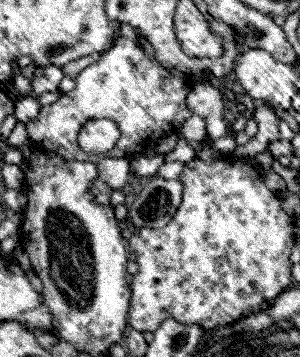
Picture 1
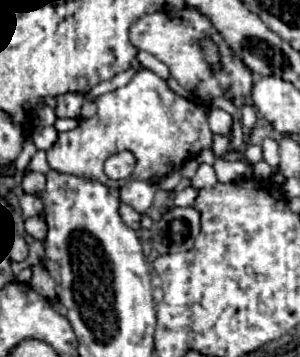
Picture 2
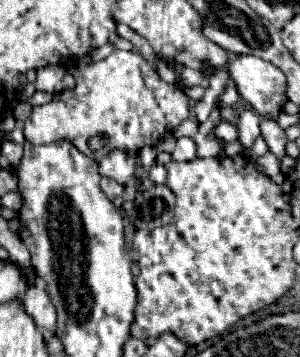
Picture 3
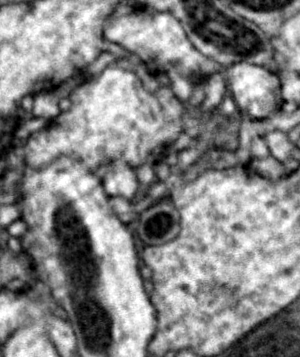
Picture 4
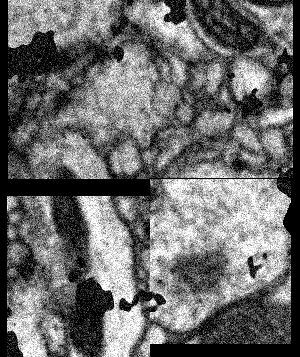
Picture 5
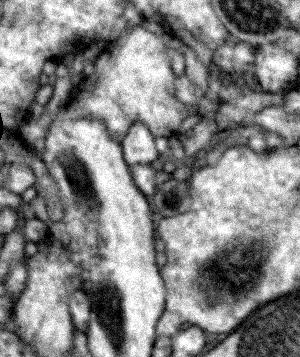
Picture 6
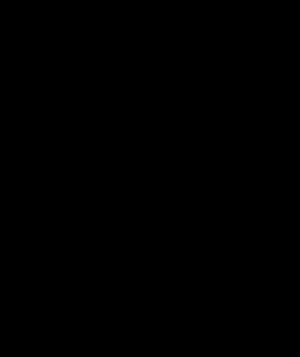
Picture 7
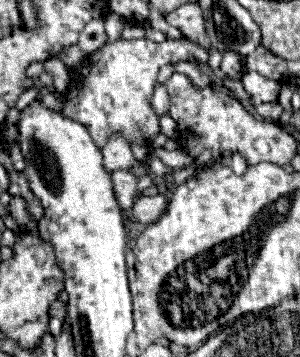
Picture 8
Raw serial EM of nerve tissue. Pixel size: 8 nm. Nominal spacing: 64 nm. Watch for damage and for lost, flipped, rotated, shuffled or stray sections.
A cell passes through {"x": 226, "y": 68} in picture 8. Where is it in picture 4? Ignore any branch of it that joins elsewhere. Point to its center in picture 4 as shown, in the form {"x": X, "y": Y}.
{"x": 215, "y": 86}

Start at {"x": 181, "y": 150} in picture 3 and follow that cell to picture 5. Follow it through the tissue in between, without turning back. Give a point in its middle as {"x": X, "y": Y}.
{"x": 209, "y": 123}

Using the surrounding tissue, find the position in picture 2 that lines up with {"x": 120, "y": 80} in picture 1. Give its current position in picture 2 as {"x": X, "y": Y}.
{"x": 141, "y": 106}

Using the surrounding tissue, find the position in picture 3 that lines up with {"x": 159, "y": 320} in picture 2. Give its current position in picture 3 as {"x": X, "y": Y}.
{"x": 135, "y": 294}

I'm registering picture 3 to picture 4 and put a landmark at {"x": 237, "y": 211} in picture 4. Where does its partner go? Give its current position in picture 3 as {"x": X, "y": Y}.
{"x": 231, "y": 203}

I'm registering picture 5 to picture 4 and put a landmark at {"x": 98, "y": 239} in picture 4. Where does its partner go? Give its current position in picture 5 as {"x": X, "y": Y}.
{"x": 97, "y": 235}

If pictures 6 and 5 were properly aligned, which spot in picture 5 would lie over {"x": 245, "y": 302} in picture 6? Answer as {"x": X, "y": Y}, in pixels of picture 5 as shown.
{"x": 208, "y": 304}

